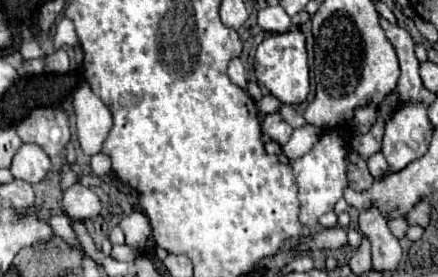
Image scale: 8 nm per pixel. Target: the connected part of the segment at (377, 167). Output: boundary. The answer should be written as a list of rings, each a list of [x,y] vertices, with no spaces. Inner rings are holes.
[[[381,151],[375,153],[375,155],[371,155],[371,157],[367,159],[367,165],[369,165],[369,171],[371,171],[371,175],[373,175],[375,179],[381,179],[381,177],[389,171],[389,165],[387,165],[387,161],[385,161],[385,157],[383,157]]]

